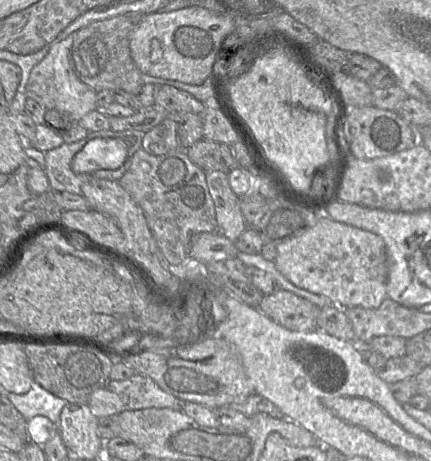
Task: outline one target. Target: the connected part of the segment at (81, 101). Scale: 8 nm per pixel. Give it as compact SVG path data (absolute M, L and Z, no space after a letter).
M73 33L54 44L46 56L32 68L26 84L26 97L35 100L47 110L55 109L67 114L77 123L84 115L97 109L97 92L80 81L71 68L72 43Z

